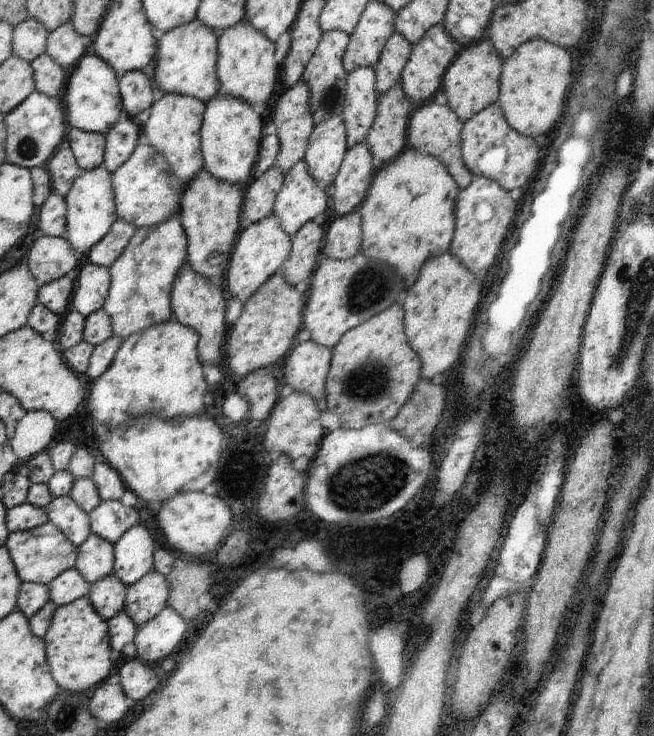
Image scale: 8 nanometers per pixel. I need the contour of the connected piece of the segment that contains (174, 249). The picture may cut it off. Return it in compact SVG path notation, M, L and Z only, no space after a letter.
M179 213L151 228L139 228L123 254L110 266L112 283L105 312L112 318L114 335L121 340L174 318L173 281L188 260L188 235Z

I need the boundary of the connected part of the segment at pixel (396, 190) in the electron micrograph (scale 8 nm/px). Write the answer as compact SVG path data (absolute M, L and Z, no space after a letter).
M406 150L405 154L400 154L395 161L391 161L376 174L367 200L359 206L364 218L363 252L369 254L369 258L375 258L377 262L391 264L391 268L395 268L403 278L404 284L413 286L425 261L449 252L453 238L456 237L456 202L460 192L461 188L456 183L456 178L453 178L440 159L418 150Z

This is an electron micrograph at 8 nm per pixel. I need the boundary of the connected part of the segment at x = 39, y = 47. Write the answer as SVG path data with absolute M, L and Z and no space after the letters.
M27 19L15 27L13 33L14 54L32 63L48 49L48 28L37 19Z

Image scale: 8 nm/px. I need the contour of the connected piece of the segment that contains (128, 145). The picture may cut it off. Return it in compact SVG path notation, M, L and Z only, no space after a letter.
M127 115L113 127L106 137L108 144L104 152L104 165L115 172L122 164L131 158L139 142L141 126L137 121Z

